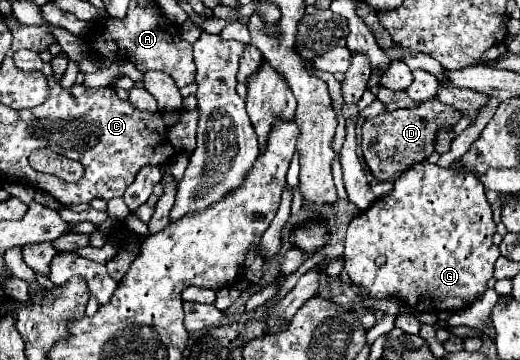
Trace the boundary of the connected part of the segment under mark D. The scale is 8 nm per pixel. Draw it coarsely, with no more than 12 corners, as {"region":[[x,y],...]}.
{"region":[[439,100],[363,122],[361,148],[385,182],[433,154],[439,124],[461,112]]}

